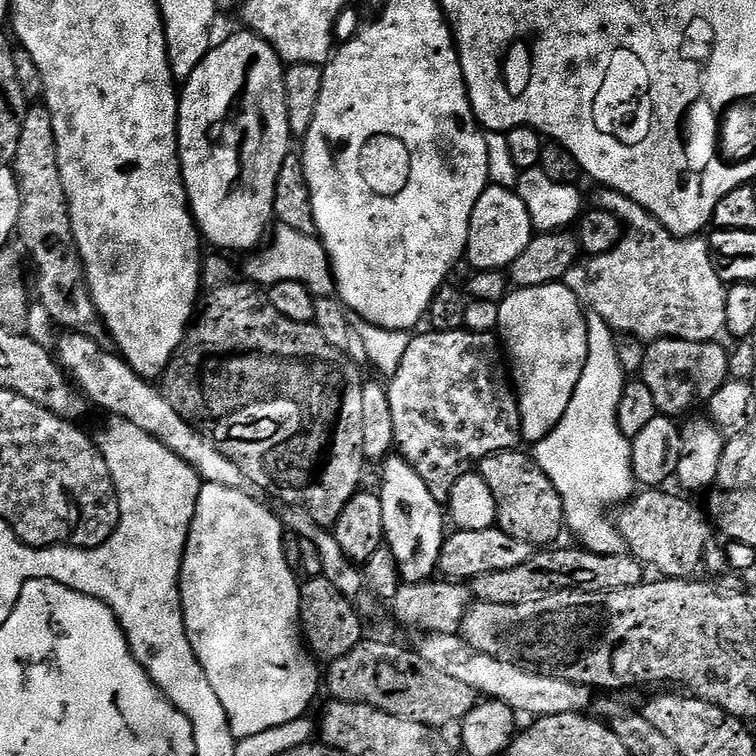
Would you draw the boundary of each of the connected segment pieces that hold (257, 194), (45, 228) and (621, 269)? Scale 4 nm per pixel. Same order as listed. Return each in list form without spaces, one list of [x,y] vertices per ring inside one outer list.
[[[251,30],[243,31],[209,48],[206,58],[197,66],[194,74],[183,81],[178,92],[180,117],[176,137],[188,205],[192,207],[192,216],[201,237],[216,247],[213,249],[228,254],[251,253],[259,249],[269,235],[268,223],[271,225],[274,220],[272,211],[278,174],[290,155],[288,143],[294,140],[286,114],[285,65],[279,54],[261,36]]]
[[[32,106],[29,107],[28,112],[24,116],[24,125],[22,126],[22,138],[18,138],[18,150],[16,151],[16,158],[14,161],[14,171],[17,180],[20,183],[20,213],[18,214],[18,226],[16,227],[16,236],[18,240],[24,243],[23,251],[29,252],[32,255],[32,264],[36,267],[36,288],[34,284],[34,292],[40,295],[40,304],[44,307],[44,312],[53,320],[56,324],[61,324],[61,329],[70,332],[80,332],[83,336],[91,336],[93,338],[99,337],[102,332],[102,321],[100,319],[100,312],[96,308],[96,303],[92,297],[92,291],[88,289],[88,276],[84,273],[84,263],[80,257],[80,252],[76,249],[76,239],[74,238],[74,230],[72,229],[72,223],[70,222],[70,206],[68,205],[68,199],[66,198],[66,190],[62,186],[62,174],[58,170],[58,150],[56,149],[56,143],[54,142],[54,122],[50,118],[47,107],[44,106]]]
[[[616,196],[614,202],[614,212],[626,225],[626,231],[616,248],[604,253],[601,256],[589,259],[586,267],[589,274],[589,300],[588,304],[598,312],[598,318],[602,318],[611,326],[613,333],[625,336],[636,336],[645,342],[654,340],[665,340],[666,338],[682,338],[690,342],[702,342],[703,340],[716,340],[719,332],[726,329],[726,286],[718,278],[714,270],[714,262],[710,258],[708,241],[704,238],[681,238],[672,235],[669,228],[663,228],[649,212],[639,208],[633,200],[628,200],[625,196]]]

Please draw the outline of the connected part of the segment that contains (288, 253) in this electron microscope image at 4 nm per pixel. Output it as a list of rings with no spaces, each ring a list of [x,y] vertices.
[[[277,227],[267,243],[255,254],[249,255],[247,260],[248,265],[245,266],[244,272],[248,276],[245,277],[257,285],[271,286],[278,282],[302,282],[302,286],[310,289],[312,295],[317,298],[328,298],[333,295],[332,265],[328,263],[328,253],[324,251],[324,245],[316,236],[298,234],[298,230]]]

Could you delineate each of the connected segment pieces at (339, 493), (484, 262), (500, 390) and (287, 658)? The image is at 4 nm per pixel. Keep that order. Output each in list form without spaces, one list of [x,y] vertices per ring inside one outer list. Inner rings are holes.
[[[252,282],[238,283],[218,285],[217,288],[209,288],[203,293],[194,319],[184,333],[184,340],[172,355],[168,367],[164,369],[164,397],[166,402],[170,402],[170,406],[174,406],[174,410],[178,410],[178,414],[182,414],[182,418],[191,428],[210,440],[218,451],[230,462],[234,462],[234,466],[238,466],[238,470],[242,470],[249,485],[253,484],[254,487],[269,492],[274,499],[281,500],[288,508],[304,509],[319,528],[331,529],[338,522],[342,510],[346,510],[346,502],[350,502],[350,498],[354,498],[354,494],[362,488],[360,479],[364,476],[364,468],[366,469],[362,450],[362,390],[366,383],[365,377],[360,377],[361,369],[349,360],[347,352],[339,352],[334,346],[330,346],[330,342],[326,342],[326,338],[322,338],[315,324],[290,322],[290,318],[278,314],[278,310],[270,306],[267,291],[263,287]]]
[[[489,186],[478,198],[478,202],[472,211],[470,218],[470,234],[468,235],[468,251],[466,253],[467,263],[473,264],[476,270],[504,270],[514,262],[530,246],[534,235],[530,213],[516,190],[510,188],[499,188]]]
[[[424,330],[421,336],[413,335],[398,370],[386,387],[394,421],[395,451],[416,471],[418,478],[426,482],[426,490],[430,490],[436,500],[447,502],[454,482],[458,482],[462,474],[473,471],[482,458],[516,448],[521,443],[516,389],[510,379],[501,341],[491,332]]]
[[[204,484],[200,490],[200,497],[198,498],[198,506],[196,507],[196,513],[192,519],[192,525],[190,526],[190,534],[188,535],[188,541],[186,542],[186,550],[184,551],[184,561],[180,567],[180,597],[182,598],[182,614],[184,615],[184,629],[186,634],[190,638],[190,646],[194,646],[194,654],[198,658],[198,662],[202,662],[202,670],[204,676],[210,678],[210,686],[214,686],[214,694],[218,694],[218,702],[222,702],[222,710],[226,710],[226,718],[230,722],[230,730],[232,735],[237,740],[242,738],[250,738],[250,734],[258,734],[262,730],[274,730],[274,726],[282,726],[282,722],[294,722],[300,716],[305,715],[309,710],[308,707],[312,704],[312,699],[316,696],[316,691],[321,691],[322,688],[322,672],[318,667],[317,661],[314,659],[311,652],[306,647],[306,641],[300,631],[300,584],[298,579],[296,580],[297,573],[286,562],[286,554],[284,553],[284,537],[286,535],[286,529],[282,523],[279,515],[275,516],[270,509],[264,504],[259,504],[252,496],[247,496],[247,491],[238,488],[227,488],[226,486],[218,486],[217,484]]]

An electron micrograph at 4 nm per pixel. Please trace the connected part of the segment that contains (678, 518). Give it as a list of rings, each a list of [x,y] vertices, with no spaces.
[[[668,490],[637,491],[632,499],[619,509],[619,512],[621,511],[620,520],[618,519],[620,536],[624,540],[625,549],[635,556],[641,564],[651,569],[651,571],[653,568],[656,571],[653,573],[669,580],[686,580],[695,577],[700,564],[702,568],[702,565],[705,563],[706,553],[710,547],[710,541],[708,541],[708,528],[710,532],[710,524],[701,509],[700,513],[690,501],[683,500],[683,498],[688,498],[685,498],[683,495],[680,495],[681,497],[675,496],[672,492],[664,491]]]

